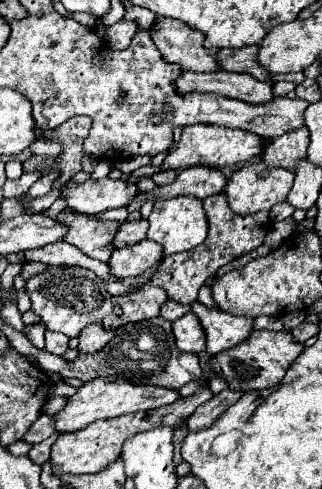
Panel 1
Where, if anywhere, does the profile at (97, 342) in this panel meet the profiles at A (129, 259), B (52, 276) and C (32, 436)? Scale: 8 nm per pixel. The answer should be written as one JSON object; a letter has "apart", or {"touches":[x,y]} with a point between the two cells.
{"A":"apart","B":{"touches":[88,325]},"C":"apart"}

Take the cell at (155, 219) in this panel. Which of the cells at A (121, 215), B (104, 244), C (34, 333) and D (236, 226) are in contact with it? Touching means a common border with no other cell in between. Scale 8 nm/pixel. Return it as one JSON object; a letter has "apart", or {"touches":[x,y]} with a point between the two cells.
{"A":"apart","B":"apart","C":"apart","D":{"touches":[202,242]}}

